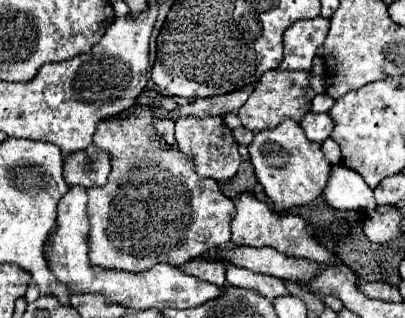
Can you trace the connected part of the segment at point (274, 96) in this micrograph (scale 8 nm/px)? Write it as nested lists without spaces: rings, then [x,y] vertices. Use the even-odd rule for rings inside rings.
[[[270,70],[256,84],[254,92],[246,100],[246,104],[238,110],[238,118],[242,124],[254,132],[270,130],[280,124],[284,118],[292,118],[296,122],[302,120],[306,112],[310,112],[310,100],[306,98],[306,89],[310,88],[310,70],[306,72],[286,72],[286,70]]]

